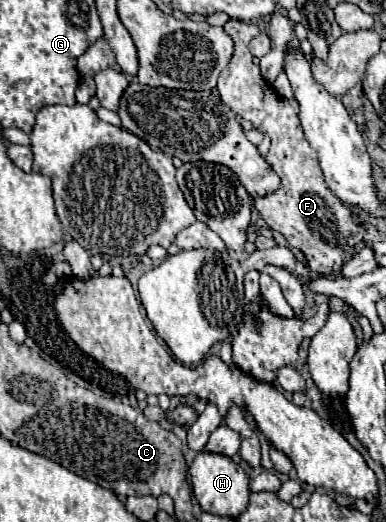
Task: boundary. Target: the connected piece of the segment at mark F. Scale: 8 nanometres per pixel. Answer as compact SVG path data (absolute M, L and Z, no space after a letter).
M230 20L224 24L224 30L234 40L234 56L230 64L222 70L218 78L220 98L240 116L254 124L256 130L268 134L272 138L270 152L266 162L274 168L274 172L282 180L282 188L270 196L256 198L254 206L266 224L284 234L290 242L290 248L298 248L304 252L306 262L316 272L332 272L338 270L344 260L348 262L354 256L354 244L364 240L364 228L356 222L358 218L346 208L336 194L326 186L322 170L318 166L316 150L304 138L300 118L298 118L298 102L282 98L262 76L260 68L254 66L252 54L248 50L248 42L260 34L256 24Z

